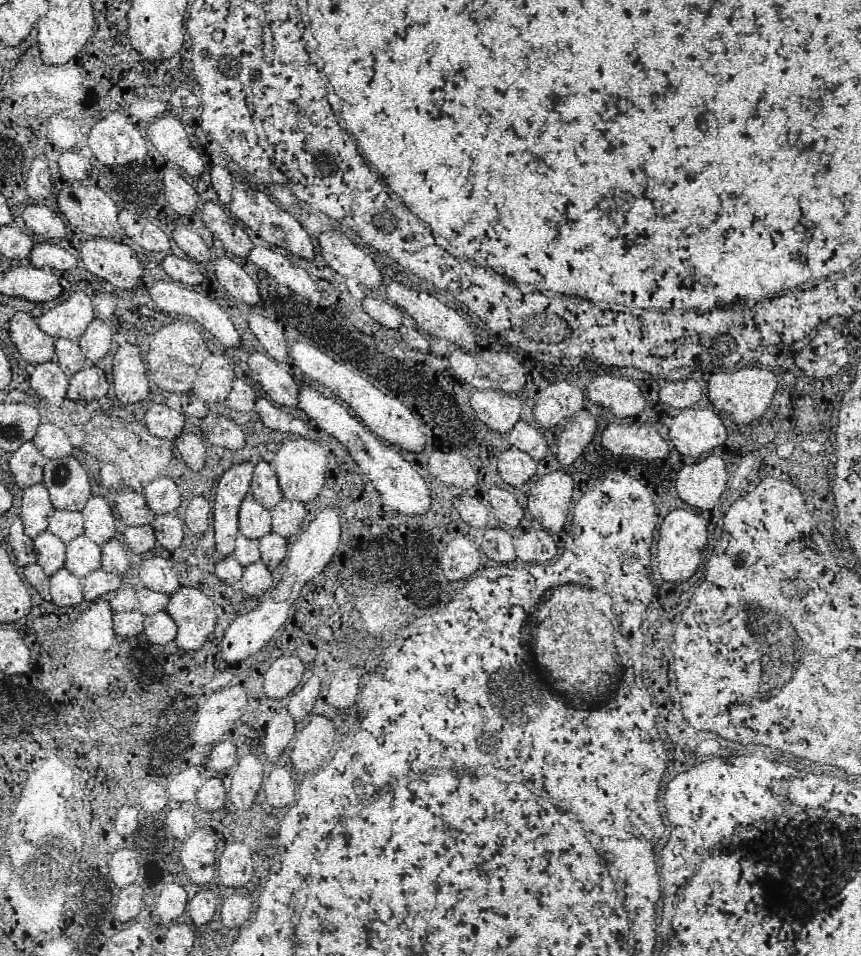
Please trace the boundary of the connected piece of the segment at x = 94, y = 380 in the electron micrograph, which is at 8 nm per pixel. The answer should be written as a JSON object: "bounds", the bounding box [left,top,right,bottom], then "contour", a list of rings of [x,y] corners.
{"bounds":[68,364,110,400],"contour":[[[88,364],[70,376],[68,398],[72,400],[94,400],[106,396],[110,384],[106,372],[96,364]]]}

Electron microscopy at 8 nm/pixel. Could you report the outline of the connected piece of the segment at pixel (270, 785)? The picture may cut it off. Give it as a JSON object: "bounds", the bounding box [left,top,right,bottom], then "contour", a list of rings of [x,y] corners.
{"bounds":[264,766,296,808],"contour":[[[276,766],[264,778],[264,794],[266,794],[266,802],[272,808],[292,804],[294,794],[296,794],[296,784],[292,780],[292,772],[288,768],[284,768],[284,766]]]}

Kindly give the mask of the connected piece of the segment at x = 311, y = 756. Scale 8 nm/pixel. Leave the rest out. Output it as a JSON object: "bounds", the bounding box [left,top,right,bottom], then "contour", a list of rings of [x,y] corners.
{"bounds":[290,716,336,772],"contour":[[[308,716],[306,724],[298,728],[296,742],[290,754],[296,772],[316,770],[332,752],[336,744],[336,728],[328,716]]]}

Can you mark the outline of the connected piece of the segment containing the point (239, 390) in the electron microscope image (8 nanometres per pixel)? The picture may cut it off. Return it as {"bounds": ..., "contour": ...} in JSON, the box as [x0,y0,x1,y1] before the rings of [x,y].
{"bounds":[228,378,256,412],"contour":[[[236,378],[234,390],[228,396],[228,404],[238,412],[248,412],[254,408],[254,402],[256,402],[254,388],[250,388],[242,378]]]}

